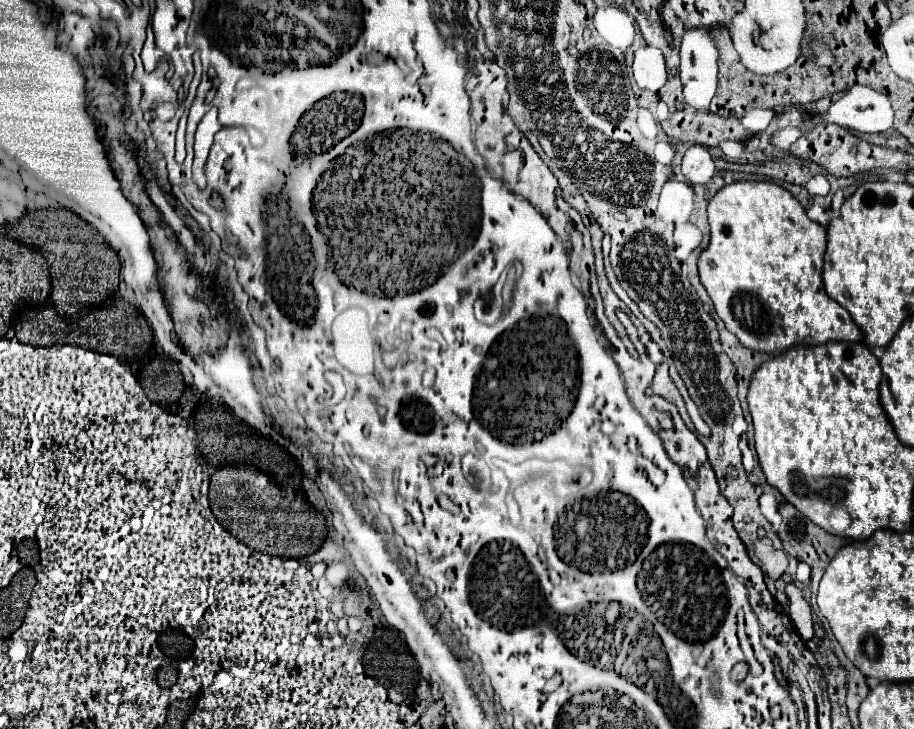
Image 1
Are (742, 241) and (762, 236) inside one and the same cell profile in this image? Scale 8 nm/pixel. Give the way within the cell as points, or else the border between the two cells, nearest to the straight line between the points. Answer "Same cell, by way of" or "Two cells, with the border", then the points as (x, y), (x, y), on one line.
Same cell, by way of (755, 244)

